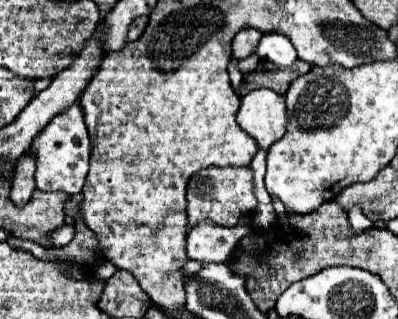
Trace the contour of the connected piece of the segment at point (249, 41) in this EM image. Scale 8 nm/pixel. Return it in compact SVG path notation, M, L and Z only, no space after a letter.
M241 29L235 37L233 37L233 57L235 59L245 59L249 57L255 49L257 49L257 43L261 39L263 33L259 33L257 29Z

